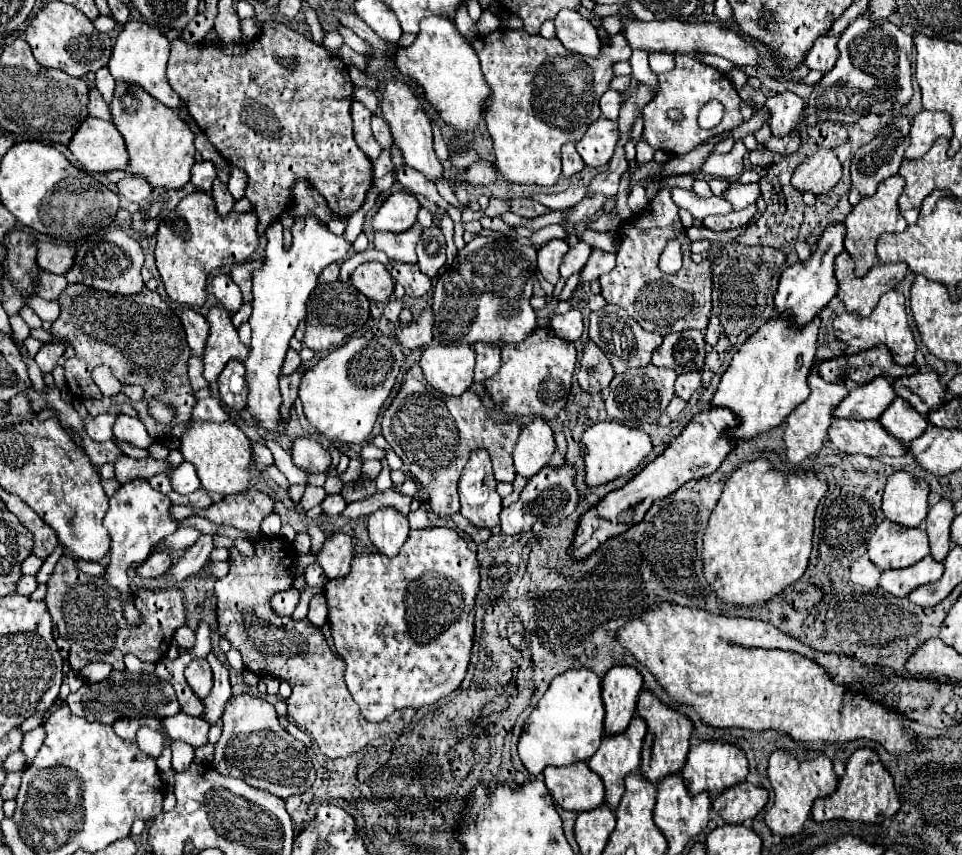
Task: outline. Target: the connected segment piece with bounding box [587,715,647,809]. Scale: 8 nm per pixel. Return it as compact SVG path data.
M633 717L629 727L623 731L623 733L617 733L617 735L605 735L603 737L603 743L601 747L597 749L597 753L587 761L587 765L603 779L603 785L605 785L605 801L611 809L617 809L619 805L619 799L623 795L623 779L631 773L631 771L637 771L639 765L641 765L641 745L643 745L643 737L645 737L645 731L647 731L647 725L641 717Z

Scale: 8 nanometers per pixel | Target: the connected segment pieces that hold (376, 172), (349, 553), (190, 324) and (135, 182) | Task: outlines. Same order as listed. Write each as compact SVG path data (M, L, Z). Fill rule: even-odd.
M383 149L379 158L373 162L373 177L380 179L394 168L389 151Z
M333 533L325 539L323 547L315 555L327 579L345 577L349 573L349 565L353 559L353 539L345 533Z
M183 309L181 321L183 321L187 343L189 343L191 351L193 351L193 355L201 357L203 351L205 351L207 335L209 335L209 323L207 323L207 319L201 313L197 313L195 309Z
M129 175L127 179L119 181L117 183L117 189L119 189L119 193L123 197L127 197L129 201L135 201L135 203L147 199L151 195L151 191L153 191L153 187L149 185L149 181L143 179L143 177L137 177L137 175L135 177Z

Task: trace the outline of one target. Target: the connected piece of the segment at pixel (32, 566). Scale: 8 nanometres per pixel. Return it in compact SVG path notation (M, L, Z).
M31 555L31 557L27 557L23 561L23 573L25 575L37 575L39 569L41 569L41 565L43 565L43 561L37 555Z

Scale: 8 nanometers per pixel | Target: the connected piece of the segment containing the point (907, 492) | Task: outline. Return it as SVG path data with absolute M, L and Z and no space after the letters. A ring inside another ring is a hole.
M895 471L889 477L883 493L885 519L899 525L919 527L927 517L927 495L927 481L917 479L905 471Z

